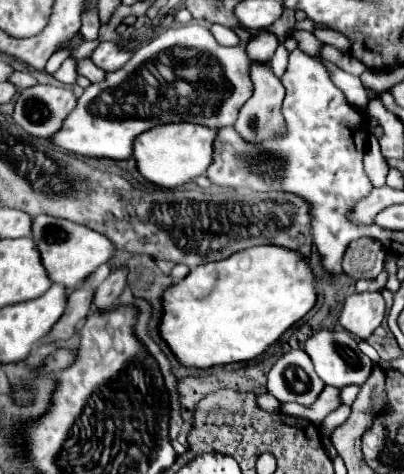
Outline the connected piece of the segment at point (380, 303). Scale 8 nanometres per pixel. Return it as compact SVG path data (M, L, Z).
M356 292L346 298L344 310L340 314L340 324L348 332L366 340L382 324L386 312L388 308L382 292Z

